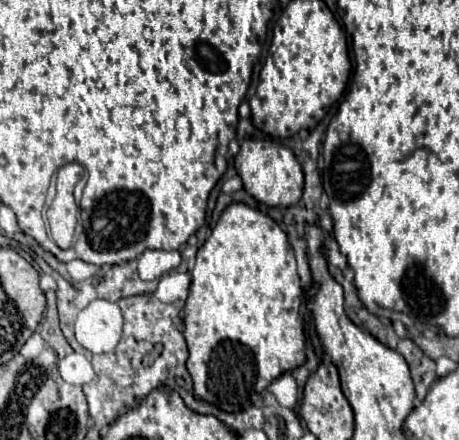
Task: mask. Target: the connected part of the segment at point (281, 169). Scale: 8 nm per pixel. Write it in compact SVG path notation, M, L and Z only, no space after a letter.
M245 139L235 155L235 169L243 181L243 189L269 207L289 207L301 199L303 171L293 151L273 139Z

